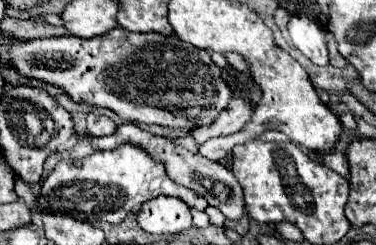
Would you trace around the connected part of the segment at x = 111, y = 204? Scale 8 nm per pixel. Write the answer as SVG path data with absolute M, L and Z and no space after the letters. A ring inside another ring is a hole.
M125 142L123 146L117 146L117 150L95 152L93 156L83 158L81 164L59 164L41 186L39 206L47 208L51 204L53 214L67 214L89 224L95 224L99 220L119 224L131 214L135 204L141 206L155 196L177 196L189 208L207 208L205 198L189 188L175 184L165 174L163 162L153 160L141 146L129 146Z

